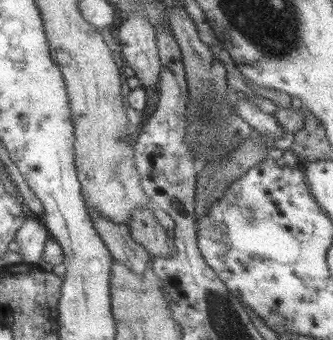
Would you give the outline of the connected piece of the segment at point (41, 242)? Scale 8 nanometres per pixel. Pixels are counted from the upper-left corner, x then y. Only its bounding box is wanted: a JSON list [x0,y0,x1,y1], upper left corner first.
[16,214,52,263]

